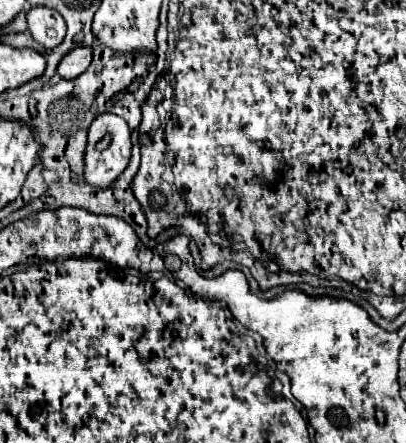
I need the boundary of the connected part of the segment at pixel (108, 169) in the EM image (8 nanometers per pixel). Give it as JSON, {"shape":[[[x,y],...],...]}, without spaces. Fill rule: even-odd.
{"shape":[[[110,112],[99,114],[88,130],[87,151],[85,151],[85,179],[91,185],[107,187],[123,173],[123,169],[129,163],[129,157],[131,157],[131,131],[129,131],[127,123],[121,117]]]}

